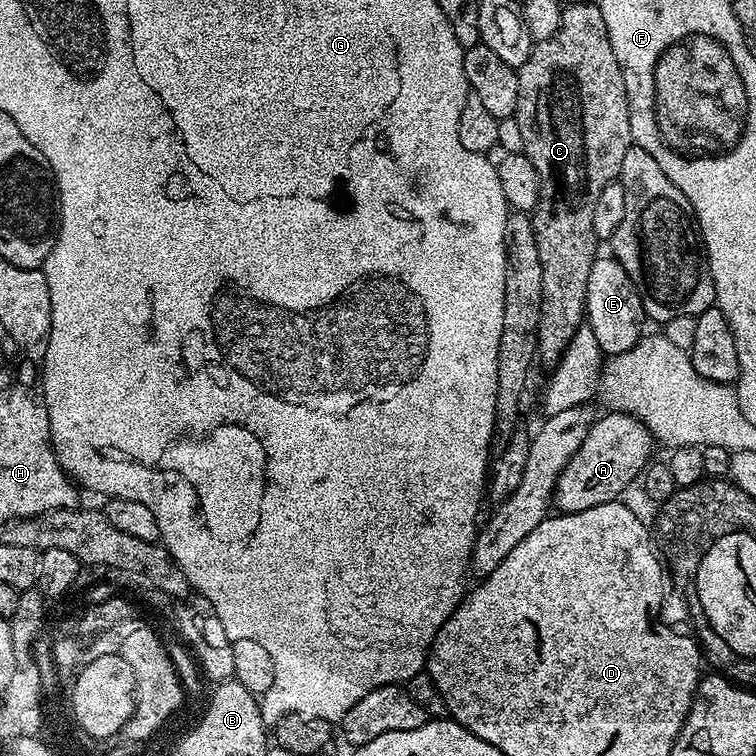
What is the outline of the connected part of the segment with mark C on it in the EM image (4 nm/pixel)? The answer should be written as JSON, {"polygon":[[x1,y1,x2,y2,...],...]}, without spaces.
{"polygon":[[595,2,588,4,572,4,564,8,562,22,558,30,550,38,533,43,530,58,518,69,518,106,515,118,518,128,521,130,523,153,534,162,534,170,538,172,540,183,540,197,536,207,532,209,534,238,537,239,538,255,542,264,542,296,541,296,541,318,537,328,536,355,539,363,555,366,559,363,561,356,566,351,569,342,586,320,584,307,586,306,586,282,590,282,590,266,594,266,598,255,598,241,594,234,594,202,598,202,598,194,603,190,605,184,613,183,619,177,622,170,622,158,626,150,634,147,632,131,630,130,630,106,626,94,626,82,622,78,622,70,618,66,618,58,614,54,614,46,610,46,610,34,606,34,606,18,602,18,602,10]]}

